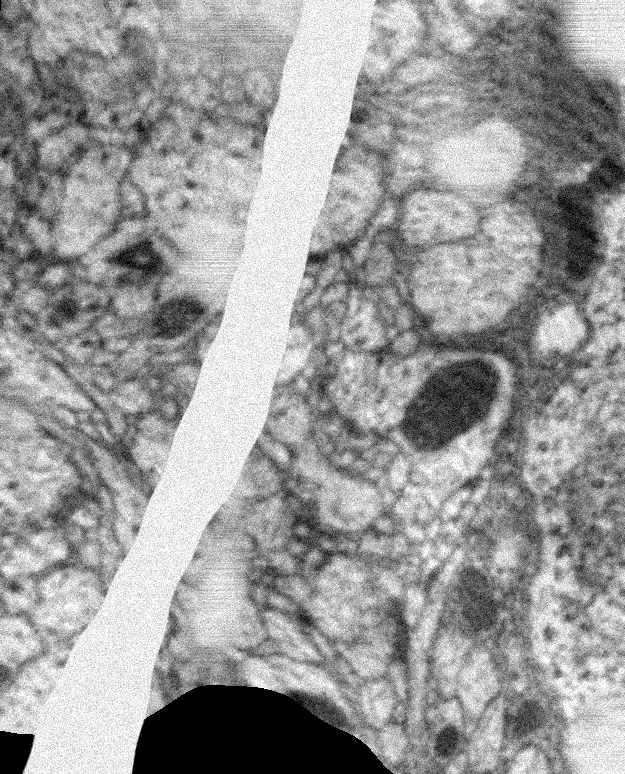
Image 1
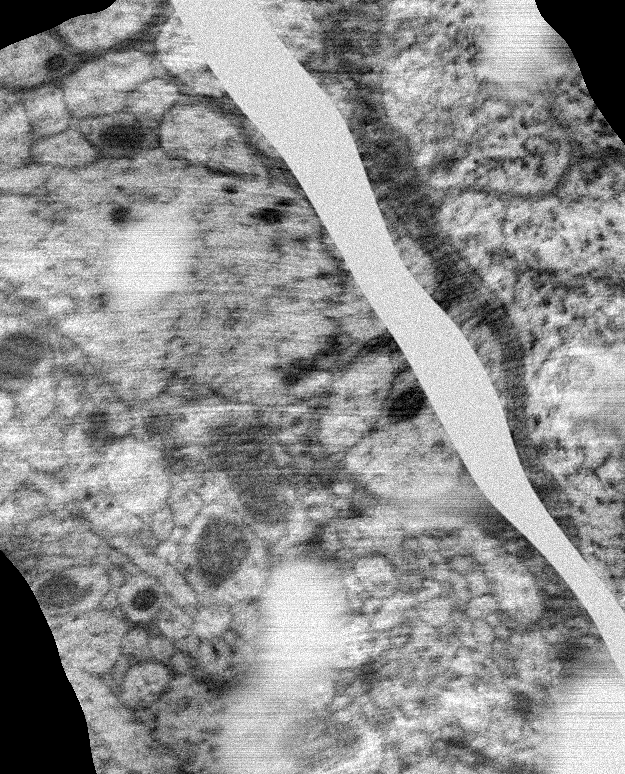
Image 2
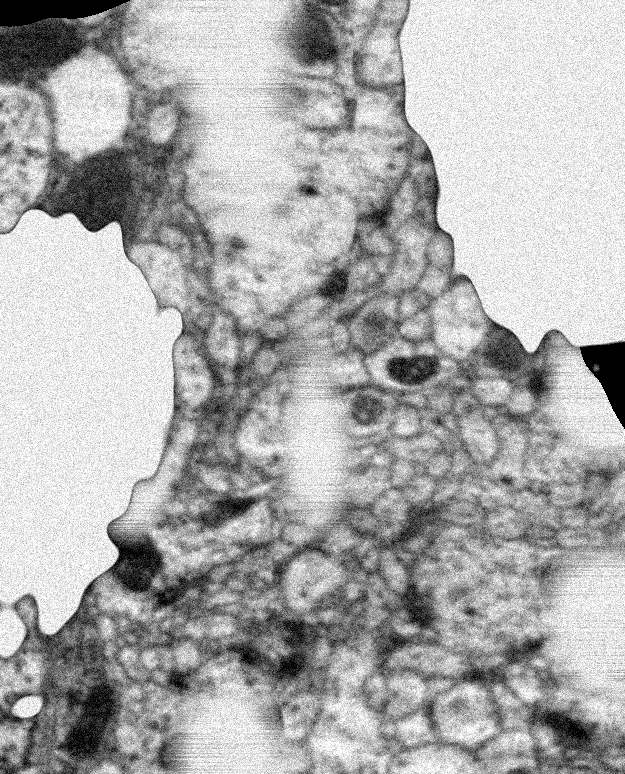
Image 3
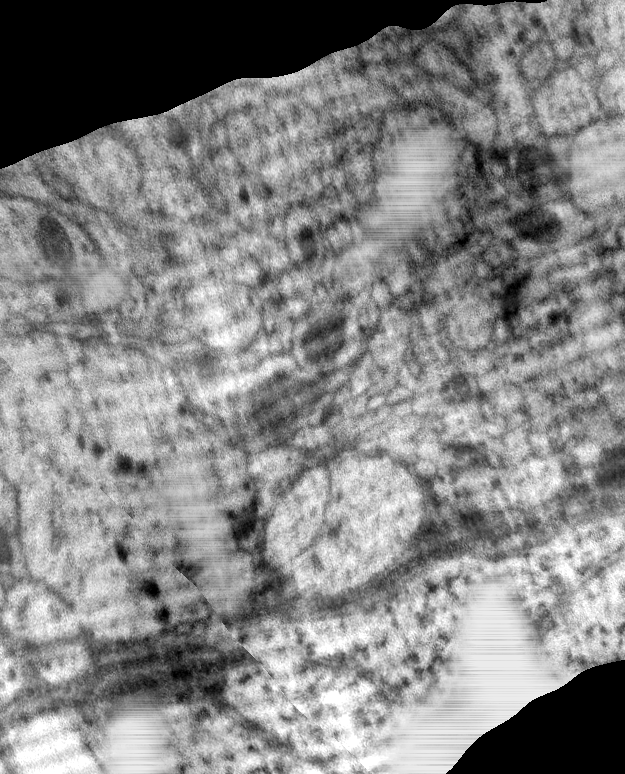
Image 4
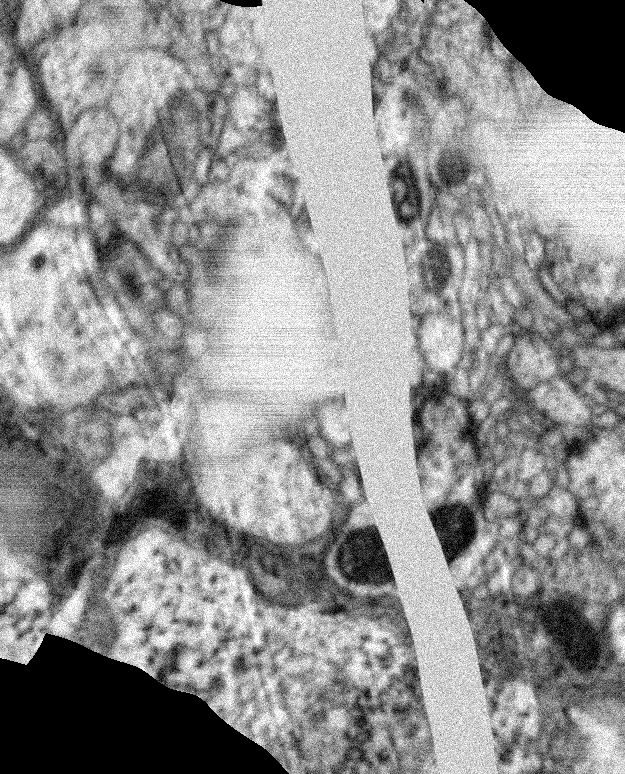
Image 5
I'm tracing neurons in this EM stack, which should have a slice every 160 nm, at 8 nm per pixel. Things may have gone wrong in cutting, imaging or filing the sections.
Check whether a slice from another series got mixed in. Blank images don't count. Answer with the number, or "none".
none

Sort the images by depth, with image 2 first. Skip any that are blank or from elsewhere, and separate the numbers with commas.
2, 4, 3, 5, 1

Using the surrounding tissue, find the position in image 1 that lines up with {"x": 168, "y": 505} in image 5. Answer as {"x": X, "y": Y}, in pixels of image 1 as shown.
{"x": 556, "y": 202}

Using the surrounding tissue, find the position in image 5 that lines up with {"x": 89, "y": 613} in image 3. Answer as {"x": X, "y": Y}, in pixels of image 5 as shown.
{"x": 484, "y": 593}

